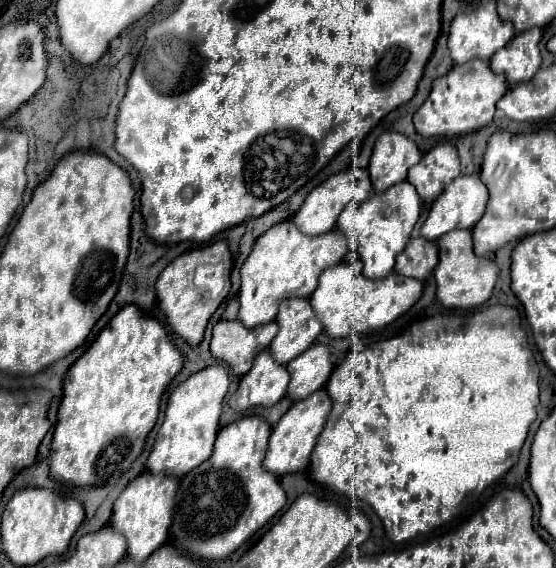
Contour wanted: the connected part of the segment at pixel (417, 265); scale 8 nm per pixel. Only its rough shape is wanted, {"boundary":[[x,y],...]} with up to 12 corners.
{"boundary":[[411,238],[395,272],[425,280],[439,262],[437,244]]}

